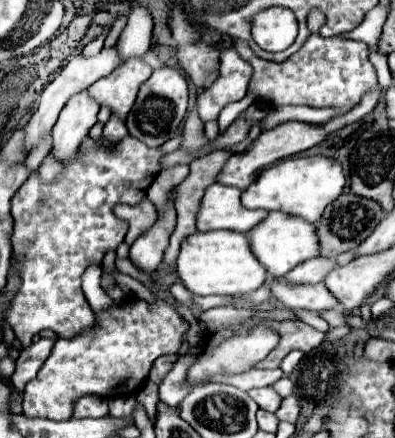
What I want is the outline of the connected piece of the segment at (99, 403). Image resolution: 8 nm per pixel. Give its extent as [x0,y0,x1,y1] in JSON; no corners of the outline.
[74,396,106,418]

